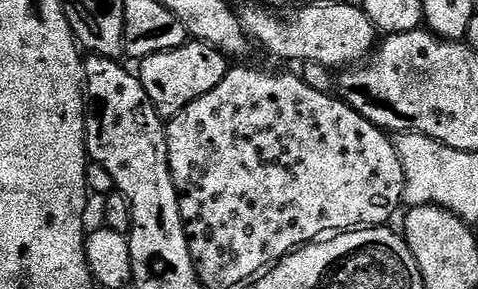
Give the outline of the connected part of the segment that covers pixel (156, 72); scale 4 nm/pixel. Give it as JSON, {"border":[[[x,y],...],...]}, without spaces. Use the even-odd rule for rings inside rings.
{"border":[[[191,39],[187,44],[176,49],[144,57],[138,65],[137,76],[145,87],[145,95],[149,95],[160,117],[170,119],[185,111],[185,107],[189,107],[193,99],[201,99],[201,95],[209,95],[209,91],[213,91],[213,87],[217,87],[217,83],[225,79],[229,58],[204,41]]]}

